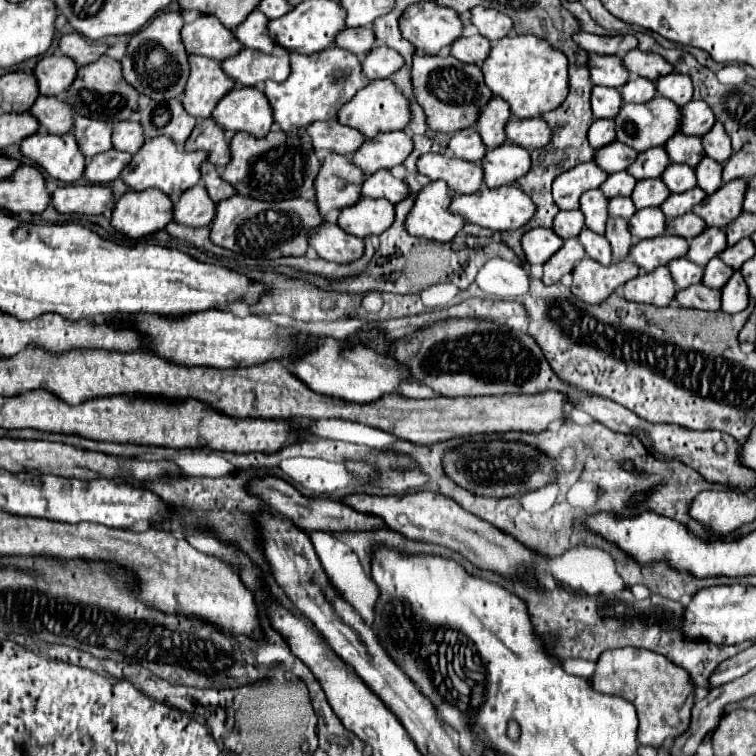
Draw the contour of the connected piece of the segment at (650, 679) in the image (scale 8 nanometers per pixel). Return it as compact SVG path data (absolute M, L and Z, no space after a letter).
M647 649L607 651L597 659L595 673L591 675L591 687L605 695L619 695L635 705L639 717L637 741L641 745L659 747L667 737L679 737L687 731L691 707L695 703L693 685L687 671L673 665L659 653L651 653Z

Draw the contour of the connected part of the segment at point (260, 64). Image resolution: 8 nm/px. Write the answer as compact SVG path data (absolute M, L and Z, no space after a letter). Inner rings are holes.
M241 49L235 57L221 61L221 67L237 85L257 87L267 79L285 81L289 75L289 55L273 57L255 49Z

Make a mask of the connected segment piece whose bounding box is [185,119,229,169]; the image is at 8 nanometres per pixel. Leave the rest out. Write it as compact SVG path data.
M203 119L195 125L195 129L191 131L191 137L185 143L187 151L205 151L209 153L207 161L213 163L217 169L223 169L223 165L227 165L229 161L229 149L227 149L227 141L223 131L215 125L213 119Z

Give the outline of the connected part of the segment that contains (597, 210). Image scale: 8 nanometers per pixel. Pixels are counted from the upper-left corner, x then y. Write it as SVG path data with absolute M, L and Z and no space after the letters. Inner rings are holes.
M591 189L581 195L579 203L579 209L585 215L585 227L595 233L603 233L607 221L607 197L603 197L599 189Z

